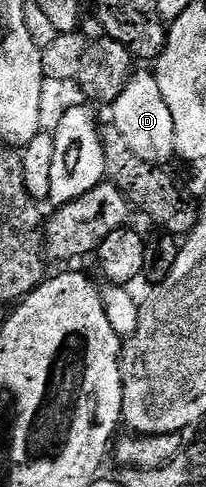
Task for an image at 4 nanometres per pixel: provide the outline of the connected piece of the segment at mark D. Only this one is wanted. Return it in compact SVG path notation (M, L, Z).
M133 71L126 82L122 94L110 106L114 131L126 138L126 143L142 162L150 162L157 166L168 166L176 156L174 142L174 118L170 115L170 106L166 106L166 98L162 98L162 90L158 90L158 82L151 71Z

